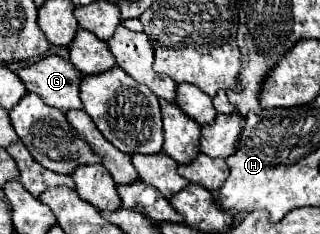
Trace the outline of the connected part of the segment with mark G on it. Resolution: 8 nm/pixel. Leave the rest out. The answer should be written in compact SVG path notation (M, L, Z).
M48 55L20 71L16 75L24 81L30 93L42 97L42 101L60 111L80 109L78 85L82 75L70 61L64 61L58 55Z

